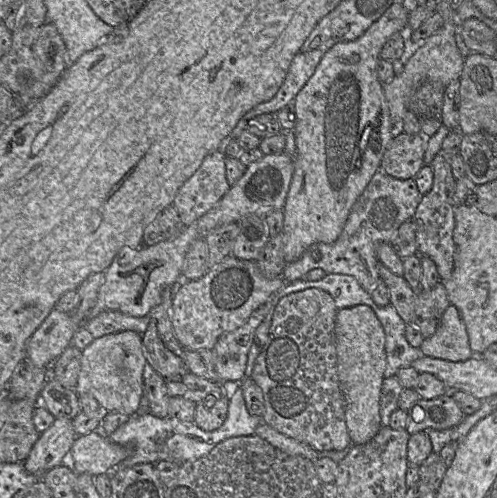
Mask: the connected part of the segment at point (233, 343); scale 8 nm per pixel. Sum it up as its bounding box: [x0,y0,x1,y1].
[212,299,271,382]

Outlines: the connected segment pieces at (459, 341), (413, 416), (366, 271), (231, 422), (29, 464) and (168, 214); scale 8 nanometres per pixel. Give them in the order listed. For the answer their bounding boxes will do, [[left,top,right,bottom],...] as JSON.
[[420,304,474,362],[405,393,465,435],[283,169,422,294],[184,385,262,444],[23,418,76,476],[142,205,183,246]]

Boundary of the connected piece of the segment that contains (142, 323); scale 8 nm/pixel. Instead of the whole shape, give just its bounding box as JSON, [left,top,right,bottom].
[84,311,149,339]

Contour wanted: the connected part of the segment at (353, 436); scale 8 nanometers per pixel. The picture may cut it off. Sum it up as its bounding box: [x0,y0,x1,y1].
[334,305,386,443]

